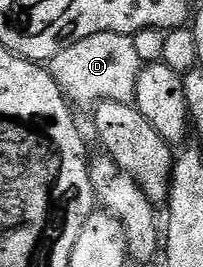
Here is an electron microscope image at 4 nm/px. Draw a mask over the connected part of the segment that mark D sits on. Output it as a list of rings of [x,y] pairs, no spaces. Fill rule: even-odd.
[[[92,33],[84,41],[68,45],[49,60],[48,70],[71,104],[79,103],[87,109],[104,101],[133,103],[136,93],[136,81],[144,64],[136,54],[136,45],[129,35],[120,33]]]

